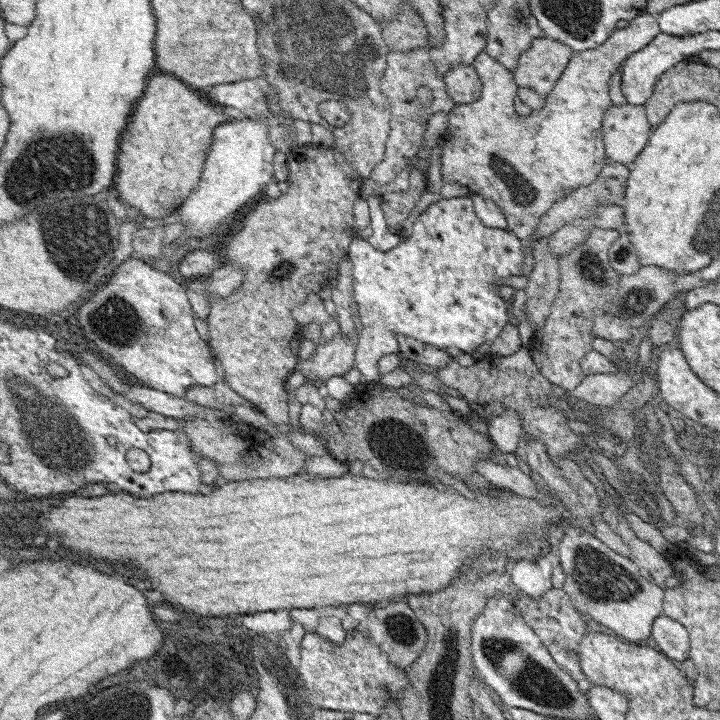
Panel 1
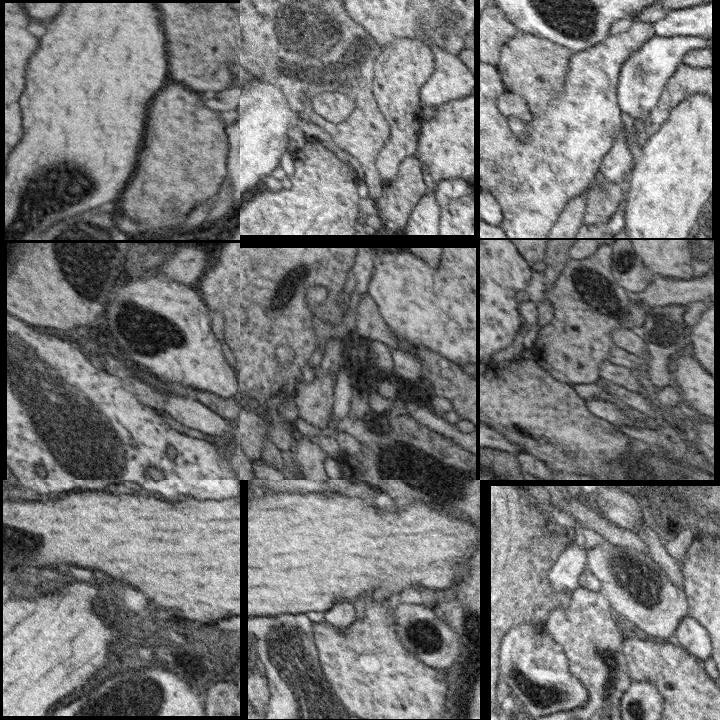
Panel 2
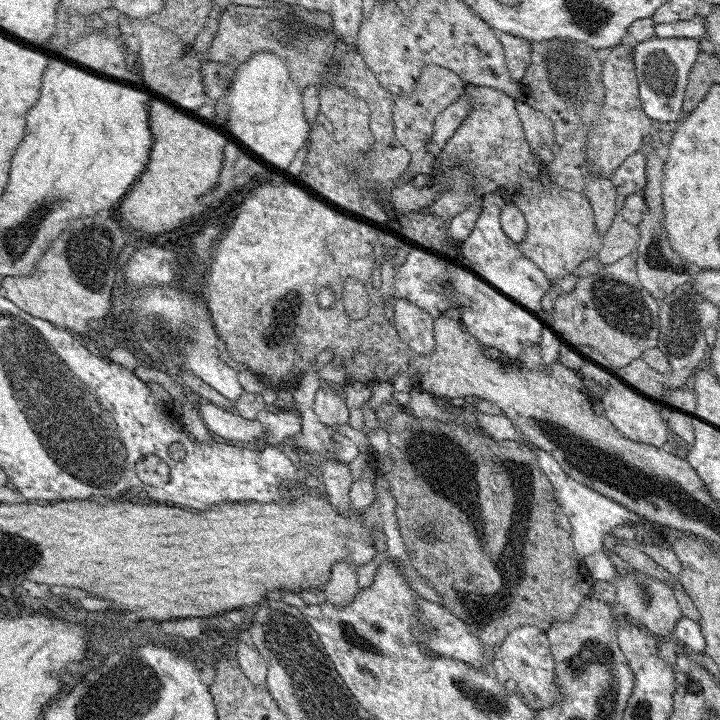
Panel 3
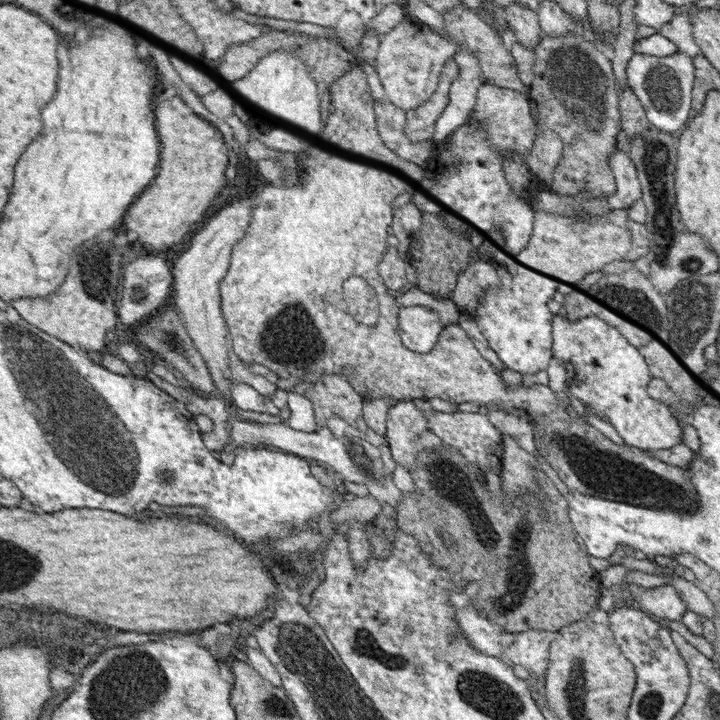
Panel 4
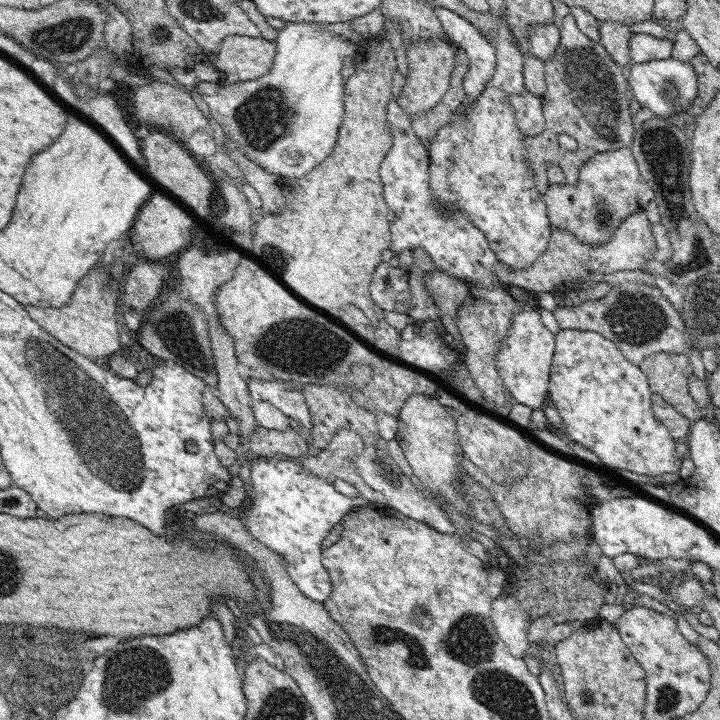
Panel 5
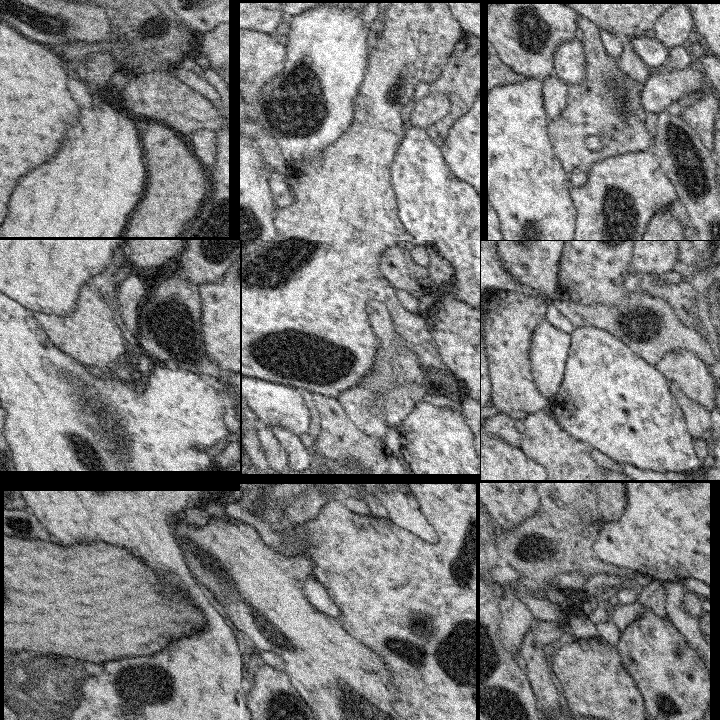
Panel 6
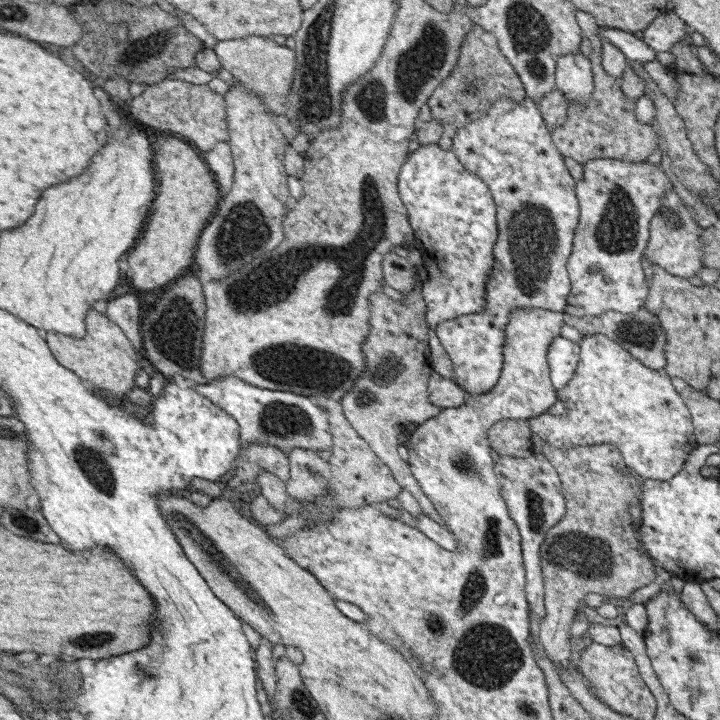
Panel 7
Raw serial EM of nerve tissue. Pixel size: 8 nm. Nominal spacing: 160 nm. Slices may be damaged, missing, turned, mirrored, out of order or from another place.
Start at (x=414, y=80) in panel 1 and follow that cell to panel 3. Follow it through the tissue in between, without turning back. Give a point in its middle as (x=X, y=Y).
(x=437, y=87)

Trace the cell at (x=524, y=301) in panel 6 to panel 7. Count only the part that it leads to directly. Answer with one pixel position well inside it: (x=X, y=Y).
(x=494, y=716)

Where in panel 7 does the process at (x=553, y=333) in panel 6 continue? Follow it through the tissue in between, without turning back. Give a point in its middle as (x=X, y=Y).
(x=563, y=357)

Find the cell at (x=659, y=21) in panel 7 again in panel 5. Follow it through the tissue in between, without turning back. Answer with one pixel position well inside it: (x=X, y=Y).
(x=671, y=3)

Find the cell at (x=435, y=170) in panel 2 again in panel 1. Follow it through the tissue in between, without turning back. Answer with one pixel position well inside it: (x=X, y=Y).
(x=525, y=164)

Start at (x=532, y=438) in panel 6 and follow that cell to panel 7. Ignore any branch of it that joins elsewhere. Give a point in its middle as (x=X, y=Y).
(x=597, y=547)

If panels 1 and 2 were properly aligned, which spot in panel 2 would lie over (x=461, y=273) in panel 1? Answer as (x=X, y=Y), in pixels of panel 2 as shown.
(x=457, y=280)

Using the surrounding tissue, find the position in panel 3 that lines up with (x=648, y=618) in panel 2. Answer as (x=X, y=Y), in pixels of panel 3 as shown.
(x=639, y=619)

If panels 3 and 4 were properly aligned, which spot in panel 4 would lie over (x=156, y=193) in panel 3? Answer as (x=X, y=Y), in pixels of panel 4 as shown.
(x=157, y=194)

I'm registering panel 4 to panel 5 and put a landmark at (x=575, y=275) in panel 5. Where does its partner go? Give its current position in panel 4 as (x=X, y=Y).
(x=574, y=276)

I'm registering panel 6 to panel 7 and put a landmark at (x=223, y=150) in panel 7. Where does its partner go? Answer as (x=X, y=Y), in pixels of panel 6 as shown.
(x=211, y=147)

